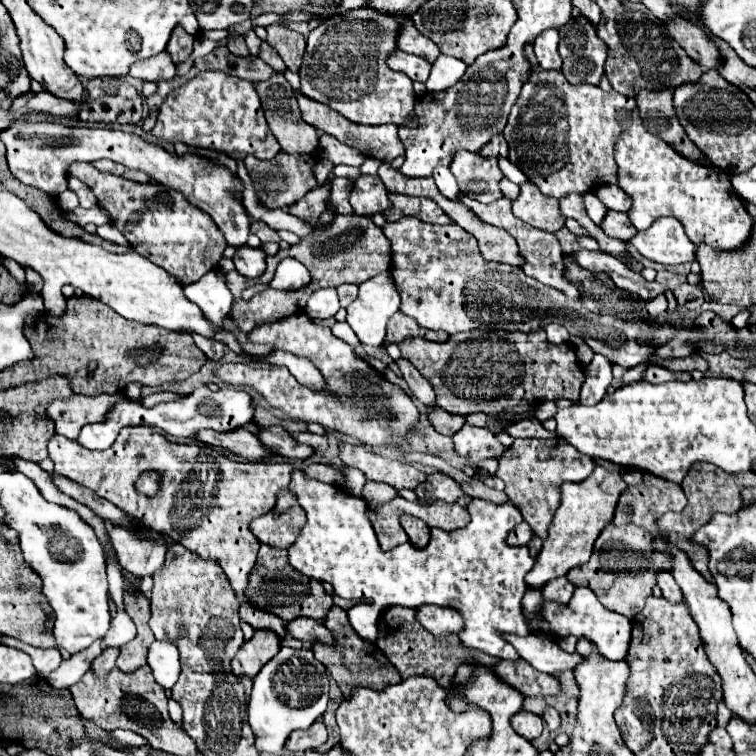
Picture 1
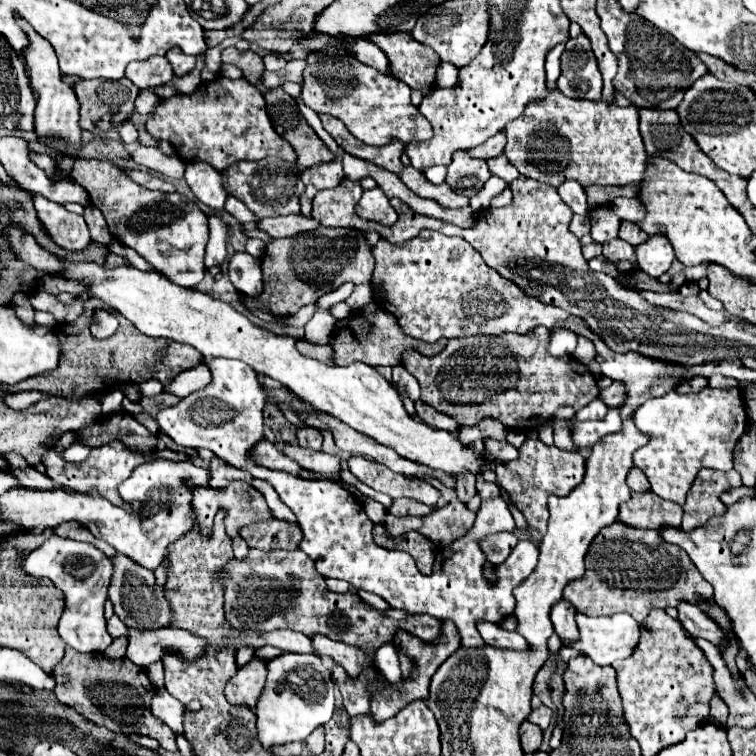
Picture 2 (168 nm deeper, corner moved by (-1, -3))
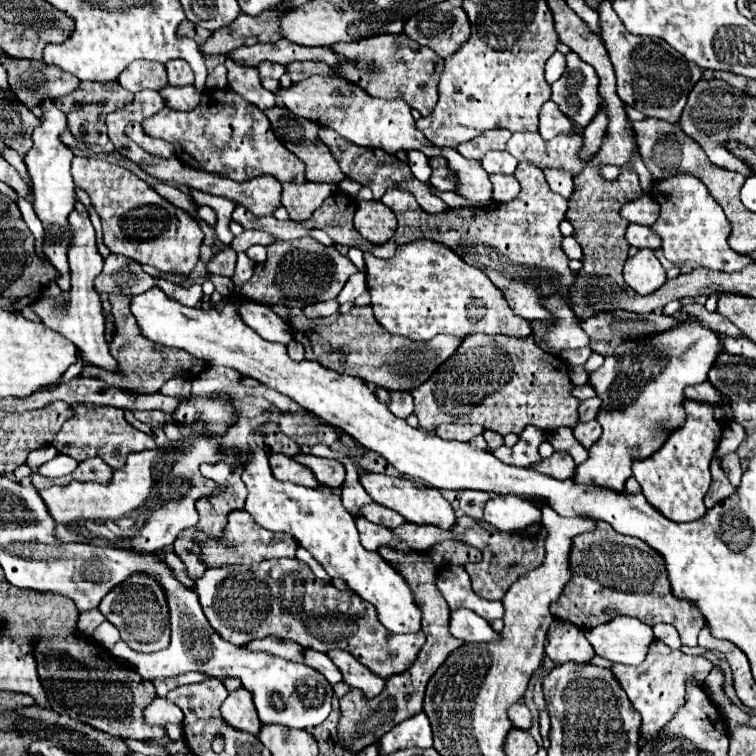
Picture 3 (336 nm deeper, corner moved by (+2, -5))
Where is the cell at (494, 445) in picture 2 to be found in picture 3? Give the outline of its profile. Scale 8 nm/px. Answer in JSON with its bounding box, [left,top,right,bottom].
[492,427,546,469]

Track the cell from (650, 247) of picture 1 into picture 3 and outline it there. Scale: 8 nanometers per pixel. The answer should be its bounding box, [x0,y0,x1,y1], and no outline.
[624,249,666,295]

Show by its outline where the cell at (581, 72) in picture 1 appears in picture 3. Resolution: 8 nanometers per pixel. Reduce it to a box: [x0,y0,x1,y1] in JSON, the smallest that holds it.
[552,53,600,129]

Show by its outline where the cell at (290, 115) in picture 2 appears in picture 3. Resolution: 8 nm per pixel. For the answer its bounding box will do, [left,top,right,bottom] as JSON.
[264,107,344,183]

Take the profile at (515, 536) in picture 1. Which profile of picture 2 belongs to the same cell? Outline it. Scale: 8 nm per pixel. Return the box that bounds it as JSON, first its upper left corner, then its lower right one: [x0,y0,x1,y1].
[481,533,517,565]

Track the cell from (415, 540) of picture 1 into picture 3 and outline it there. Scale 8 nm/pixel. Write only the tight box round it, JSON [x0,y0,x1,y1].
[338,547,462,753]

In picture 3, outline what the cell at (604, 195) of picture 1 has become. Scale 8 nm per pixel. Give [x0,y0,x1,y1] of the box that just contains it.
[620,195,658,225]

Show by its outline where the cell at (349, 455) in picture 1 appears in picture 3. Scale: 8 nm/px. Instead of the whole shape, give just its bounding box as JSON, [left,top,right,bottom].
[360,473,456,529]

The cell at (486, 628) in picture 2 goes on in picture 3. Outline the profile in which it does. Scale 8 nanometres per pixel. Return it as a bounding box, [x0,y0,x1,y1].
[450,609,500,643]

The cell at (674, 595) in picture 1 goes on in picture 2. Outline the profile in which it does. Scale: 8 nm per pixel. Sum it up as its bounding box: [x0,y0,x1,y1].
[677,601,725,645]

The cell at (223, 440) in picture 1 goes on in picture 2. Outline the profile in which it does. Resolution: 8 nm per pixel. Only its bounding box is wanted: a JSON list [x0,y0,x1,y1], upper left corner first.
[251,439,301,475]

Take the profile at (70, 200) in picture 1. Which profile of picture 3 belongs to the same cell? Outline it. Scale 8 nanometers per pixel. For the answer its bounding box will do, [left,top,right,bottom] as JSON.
[32,211,118,371]

